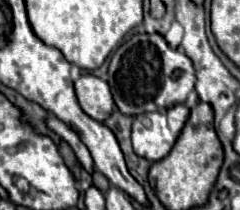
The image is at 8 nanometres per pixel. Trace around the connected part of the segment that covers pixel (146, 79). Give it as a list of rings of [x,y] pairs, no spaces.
[[[135,34],[127,42],[123,42],[111,56],[109,86],[111,86],[111,94],[115,98],[117,108],[127,116],[139,116],[139,114],[157,112],[157,110],[163,112],[163,110],[187,100],[187,94],[195,86],[195,70],[193,70],[191,60],[183,52],[169,48],[169,44],[165,42],[165,38],[161,34]]]

